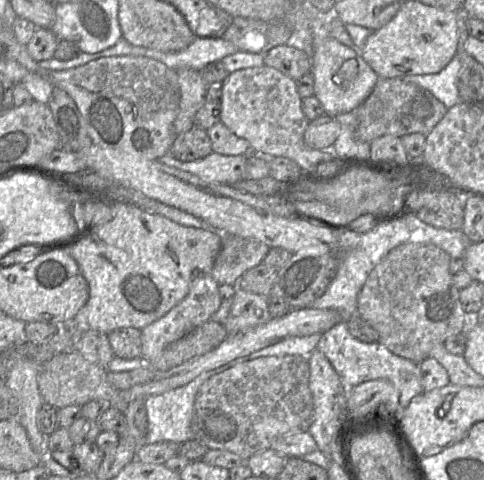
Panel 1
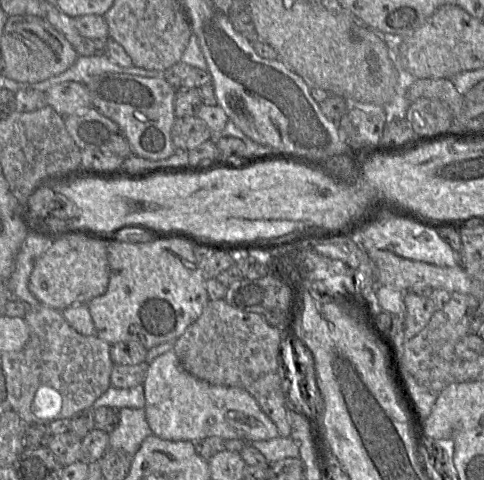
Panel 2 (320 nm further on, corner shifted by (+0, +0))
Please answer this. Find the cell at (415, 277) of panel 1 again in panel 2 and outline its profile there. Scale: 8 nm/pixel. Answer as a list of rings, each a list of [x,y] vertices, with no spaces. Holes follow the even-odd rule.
[[[404,291],[403,301],[406,306],[402,338],[410,340],[417,335],[430,321],[436,307],[430,298]]]

